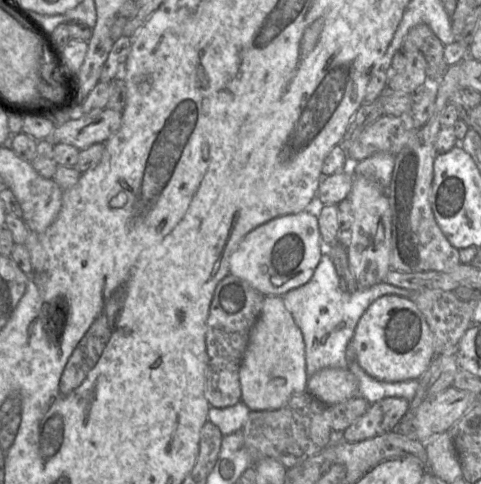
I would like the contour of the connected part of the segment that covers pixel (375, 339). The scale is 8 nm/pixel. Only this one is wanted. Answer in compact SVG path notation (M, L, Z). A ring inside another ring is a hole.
M387 294L376 299L360 317L352 338L357 363L373 378L385 382L419 379L434 359L433 335L424 315L408 297Z

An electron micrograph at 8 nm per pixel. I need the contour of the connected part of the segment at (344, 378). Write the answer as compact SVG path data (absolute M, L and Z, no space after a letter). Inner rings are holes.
M323 368L309 377L307 391L327 406L332 406L353 398L358 394L358 382L349 369Z

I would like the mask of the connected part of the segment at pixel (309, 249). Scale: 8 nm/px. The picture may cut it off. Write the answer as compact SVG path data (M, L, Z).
M308 210L298 214L274 218L250 231L229 259L230 274L248 282L264 296L283 296L287 292L307 283L314 274L321 256L325 253L321 241L318 219Z

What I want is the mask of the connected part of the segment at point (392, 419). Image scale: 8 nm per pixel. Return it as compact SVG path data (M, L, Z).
M386 397L370 405L367 411L344 430L344 440L358 442L393 431L406 414L410 401Z

